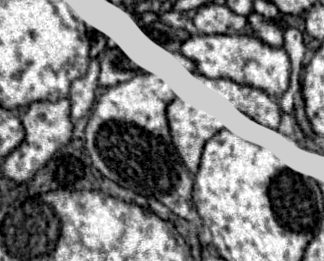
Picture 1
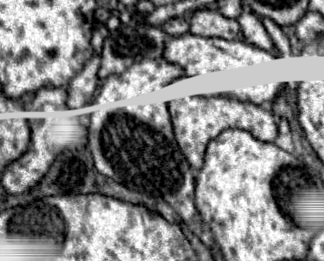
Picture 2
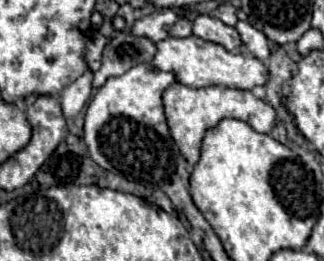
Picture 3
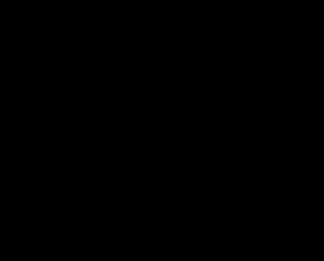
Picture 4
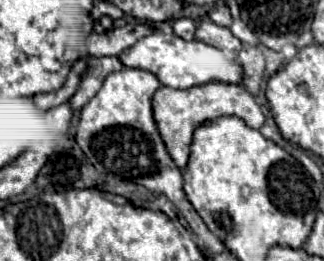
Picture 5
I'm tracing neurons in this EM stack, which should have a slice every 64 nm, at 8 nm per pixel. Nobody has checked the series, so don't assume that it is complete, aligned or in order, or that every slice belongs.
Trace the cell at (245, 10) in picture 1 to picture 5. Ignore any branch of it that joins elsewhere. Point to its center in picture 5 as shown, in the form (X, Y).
(220, 14)

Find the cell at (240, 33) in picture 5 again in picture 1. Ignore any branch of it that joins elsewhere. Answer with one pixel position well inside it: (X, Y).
(269, 33)

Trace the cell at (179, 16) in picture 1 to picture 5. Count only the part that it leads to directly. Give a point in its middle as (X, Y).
(185, 28)

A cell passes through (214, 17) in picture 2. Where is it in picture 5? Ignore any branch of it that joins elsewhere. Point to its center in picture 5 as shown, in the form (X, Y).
(212, 34)

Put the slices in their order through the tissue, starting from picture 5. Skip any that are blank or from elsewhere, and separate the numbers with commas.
5, 3, 2, 1

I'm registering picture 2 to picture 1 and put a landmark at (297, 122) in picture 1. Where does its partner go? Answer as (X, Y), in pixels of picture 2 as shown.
(295, 134)

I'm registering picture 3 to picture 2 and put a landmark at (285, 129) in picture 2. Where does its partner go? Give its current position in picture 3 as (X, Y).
(284, 122)

